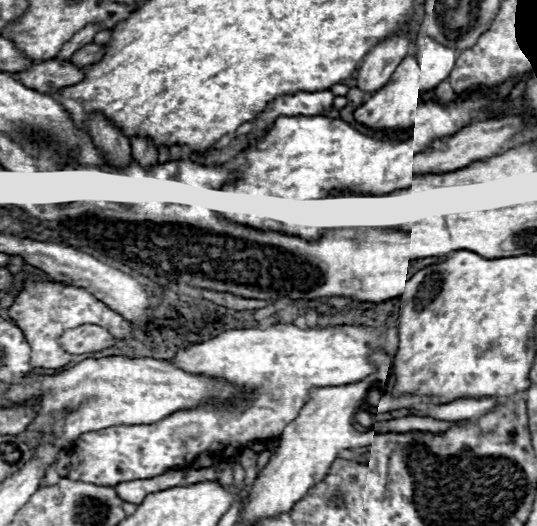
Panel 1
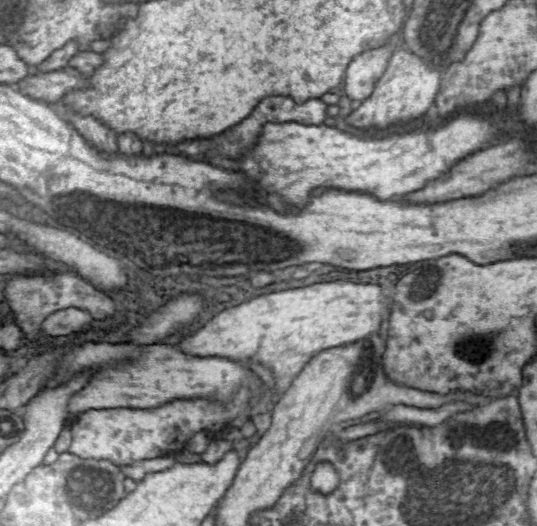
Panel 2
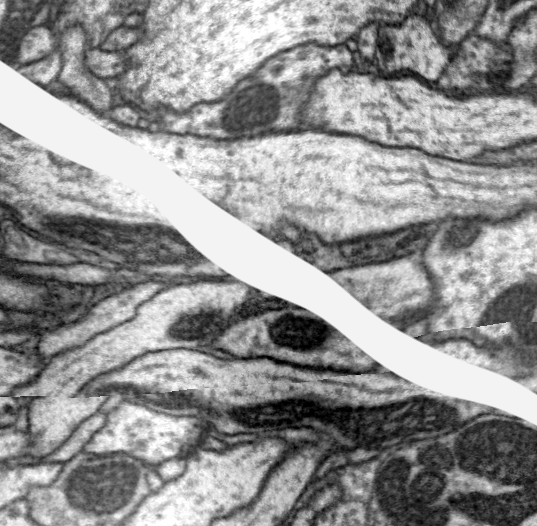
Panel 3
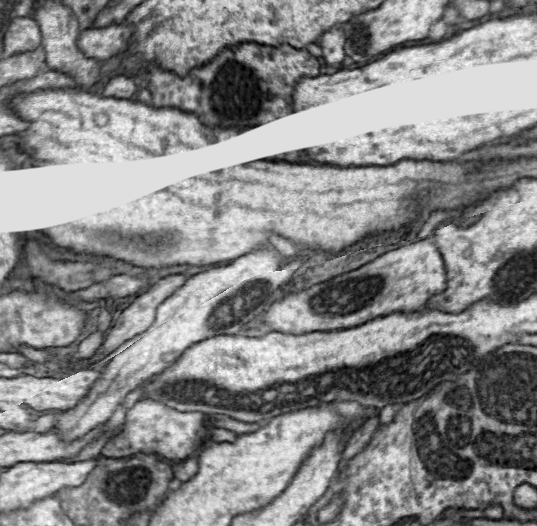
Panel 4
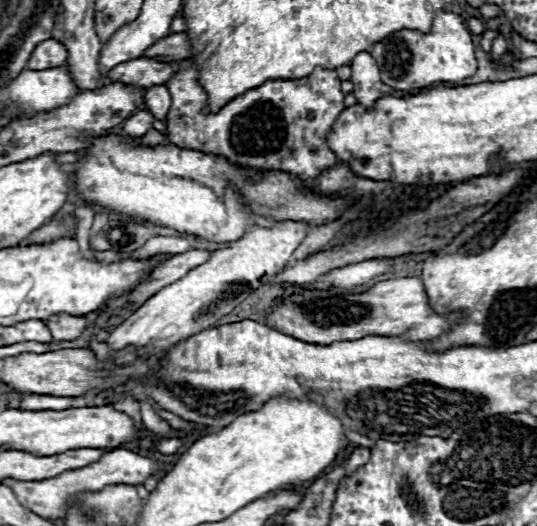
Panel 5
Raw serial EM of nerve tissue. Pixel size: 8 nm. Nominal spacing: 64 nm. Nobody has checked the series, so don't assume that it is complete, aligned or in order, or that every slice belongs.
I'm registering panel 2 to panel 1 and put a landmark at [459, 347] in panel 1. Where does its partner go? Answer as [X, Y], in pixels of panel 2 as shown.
[451, 349]

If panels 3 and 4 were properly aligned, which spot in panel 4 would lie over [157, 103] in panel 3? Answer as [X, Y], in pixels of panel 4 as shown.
[153, 70]

